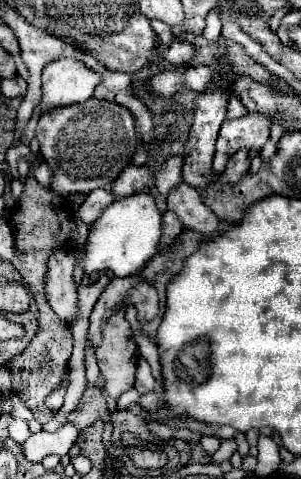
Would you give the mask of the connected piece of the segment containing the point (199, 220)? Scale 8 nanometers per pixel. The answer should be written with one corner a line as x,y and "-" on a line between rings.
177,184
177,188
167,196
167,206
177,214
185,228
201,232
205,236
217,234
219,218
203,204
199,192
189,184

